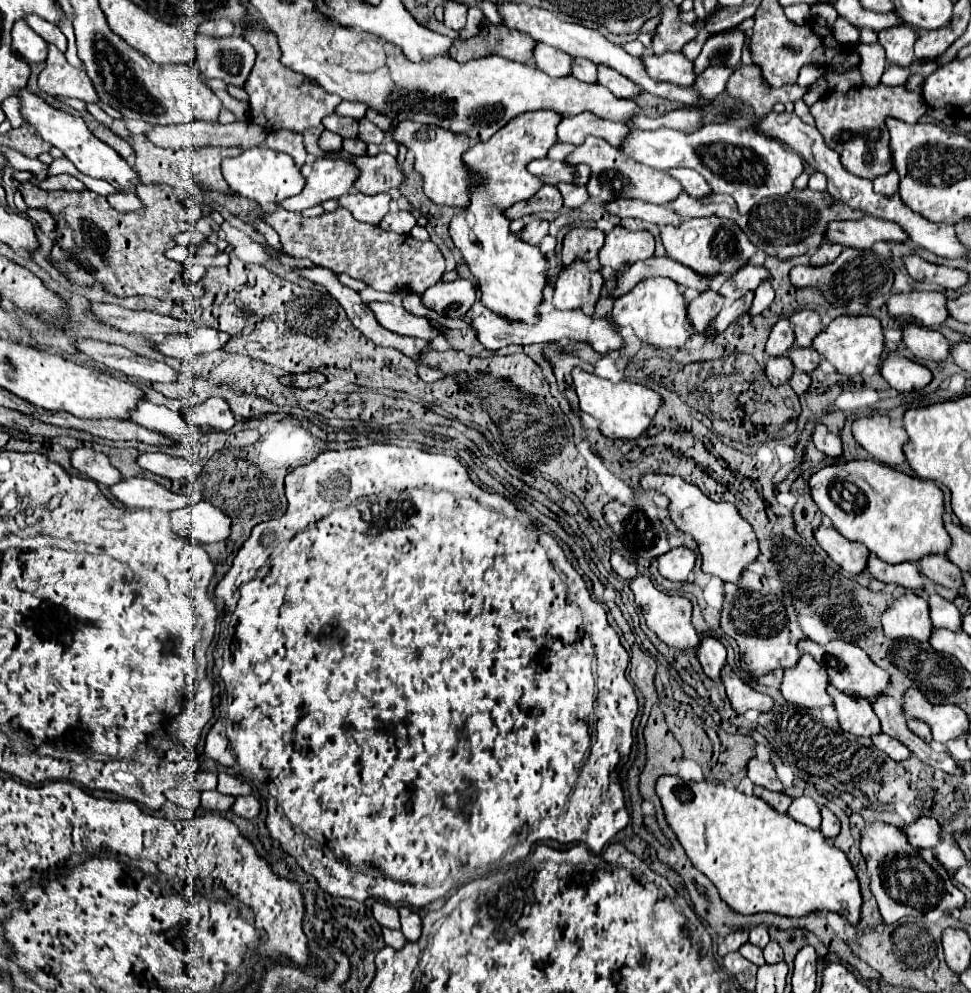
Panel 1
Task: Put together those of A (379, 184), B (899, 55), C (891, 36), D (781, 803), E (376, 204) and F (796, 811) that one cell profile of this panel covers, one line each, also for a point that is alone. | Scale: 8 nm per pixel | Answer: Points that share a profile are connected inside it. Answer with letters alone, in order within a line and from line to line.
A
B C
D
E
F

